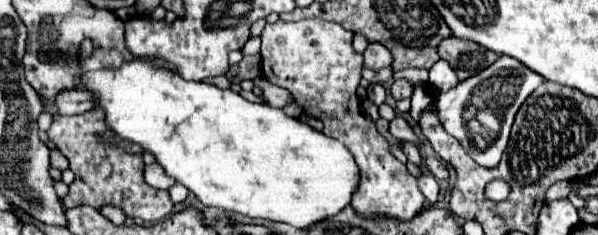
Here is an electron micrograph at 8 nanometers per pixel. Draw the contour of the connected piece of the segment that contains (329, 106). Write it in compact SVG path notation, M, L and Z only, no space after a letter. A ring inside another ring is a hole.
M320 18L298 22L266 24L262 32L262 74L268 82L290 90L294 102L324 122L324 134L332 138L344 136L344 144L360 168L360 186L354 192L352 206L364 218L414 218L424 204L418 182L408 174L406 166L388 152L386 138L376 130L374 122L360 112L356 88L362 80L364 56L352 48L350 30L338 22Z

